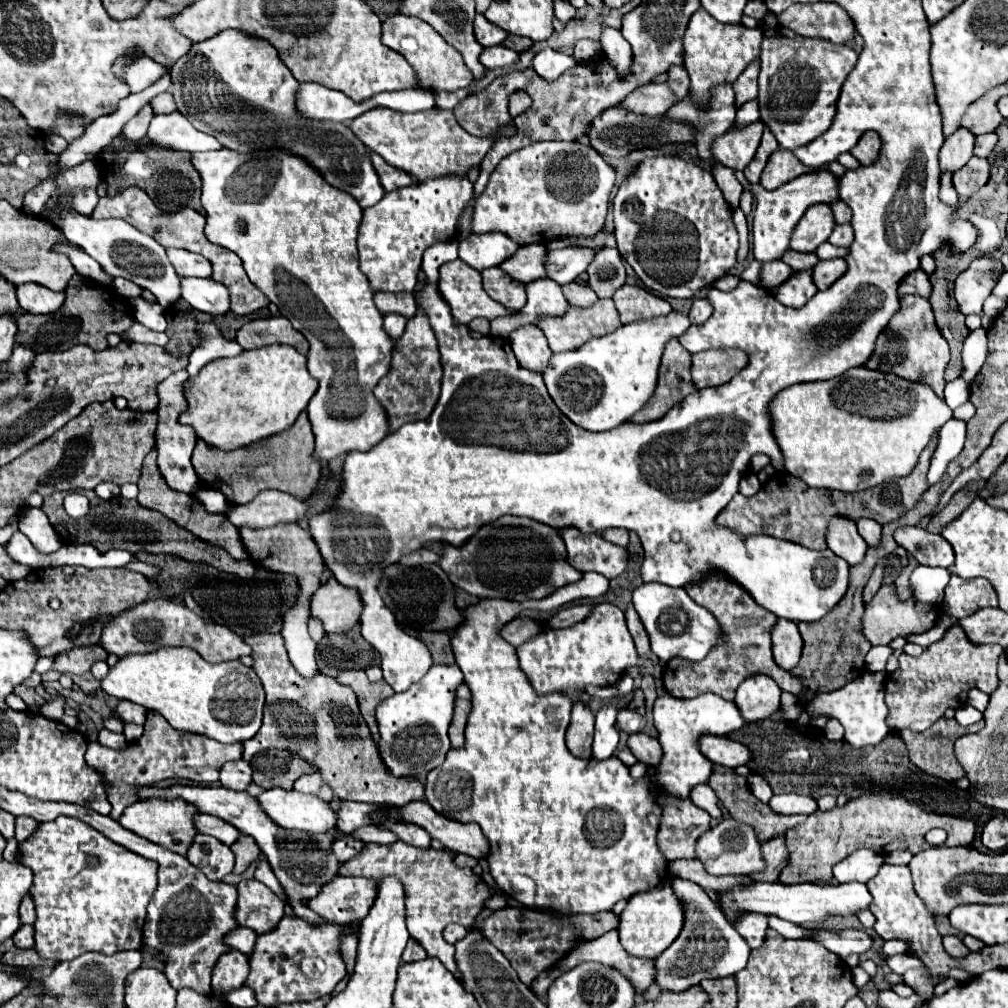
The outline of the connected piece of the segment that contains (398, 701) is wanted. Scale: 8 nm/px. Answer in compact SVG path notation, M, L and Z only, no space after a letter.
M432 665L430 671L408 691L384 699L376 707L380 729L378 751L384 767L392 777L422 777L442 765L448 749L448 725L454 709L454 689L462 683L462 673L456 665Z

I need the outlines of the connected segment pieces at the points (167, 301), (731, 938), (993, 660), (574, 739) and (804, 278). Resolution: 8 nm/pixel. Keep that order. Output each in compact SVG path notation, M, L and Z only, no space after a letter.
M86 161L84 165L78 165L76 169L68 169L68 173L64 173L64 177L60 177L60 185L56 189L56 205L54 205L54 209L48 211L48 213L52 213L52 223L62 229L68 243L78 245L80 249L84 249L82 243L88 245L86 253L92 259L96 259L108 275L130 279L132 283L140 285L142 289L148 289L150 293L154 293L154 297L158 299L158 303L164 309L174 305L180 299L180 277L176 275L176 271L166 255L166 249L162 245L158 245L152 237L140 233L136 227L128 225L126 221L96 221L92 217L80 217L80 213L72 213L72 209L68 209L68 205L66 205L68 189L72 189L72 187L80 189L80 185L98 187L98 183L100 183L98 167L92 161Z
M672 875L670 881L678 897L684 901L686 923L680 937L658 957L656 983L666 991L682 993L698 985L702 979L720 979L720 977L736 975L740 969L744 969L752 949L744 941L744 937L732 925L728 925L728 921L724 921L718 905L696 883L680 879L676 875Z
M954 625L944 633L940 641L927 647L921 656L902 655L898 671L888 675L886 679L886 703L890 707L890 715L886 721L890 729L926 731L944 715L946 709L964 707L970 689L992 693L998 685L996 665L1002 651L1004 649L1000 645L970 643L964 629L960 625Z
M576 701L572 707L572 719L566 731L568 749L582 759L592 757L592 737L594 737L594 713L586 701Z
M800 271L800 273L794 273L784 285L776 287L774 289L774 297L786 305L786 307L802 307L806 305L806 301L816 293L816 285L810 277L810 271Z

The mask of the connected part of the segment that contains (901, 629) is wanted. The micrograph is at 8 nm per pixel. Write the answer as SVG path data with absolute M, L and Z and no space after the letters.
M882 585L874 599L866 605L866 613L862 617L864 635L872 645L888 645L896 637L906 637L912 633L924 633L936 625L942 615L942 607L936 603L922 603L910 597L908 601L900 601L896 595L896 585Z

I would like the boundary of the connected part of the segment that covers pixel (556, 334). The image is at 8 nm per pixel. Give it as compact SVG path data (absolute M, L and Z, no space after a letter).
M598 299L592 307L568 307L564 317L540 321L550 349L554 353L574 351L592 337L602 337L620 327L618 309L612 299Z

